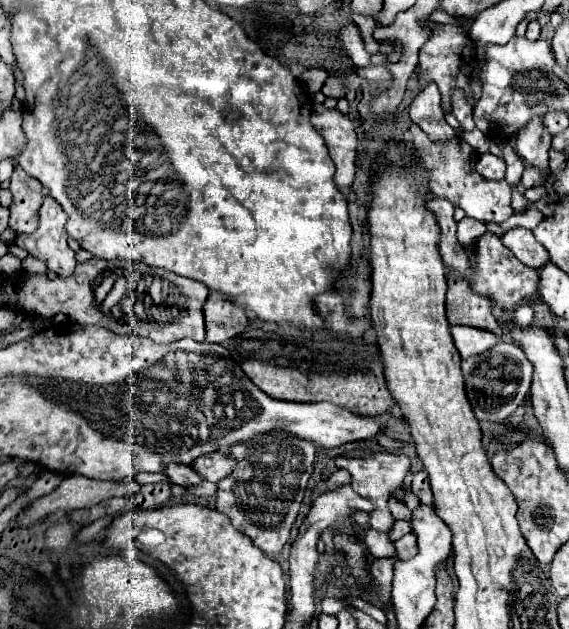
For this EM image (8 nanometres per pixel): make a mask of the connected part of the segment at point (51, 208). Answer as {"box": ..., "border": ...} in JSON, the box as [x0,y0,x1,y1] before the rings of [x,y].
{"box":[16,196,76,276],"border":[[[46,196],[40,208],[38,230],[34,234],[20,234],[16,238],[20,248],[28,250],[38,260],[44,260],[48,270],[56,272],[58,276],[70,276],[76,268],[74,252],[66,244],[66,218],[68,216],[60,204],[52,196]]]}

